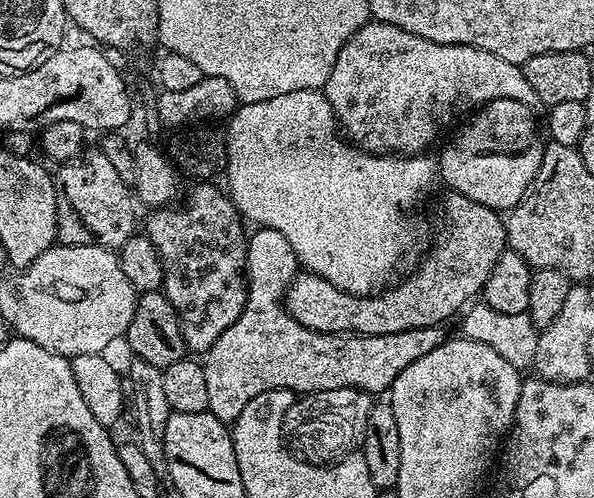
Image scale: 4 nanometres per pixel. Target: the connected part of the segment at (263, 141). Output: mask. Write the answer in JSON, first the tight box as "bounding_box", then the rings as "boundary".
{"bounding_box":[224,90,436,296],"boundary":[[[317,90],[287,92],[285,96],[272,96],[272,100],[243,102],[229,116],[228,124],[230,124],[230,127],[225,127],[224,130],[226,137],[224,179],[226,178],[227,184],[230,185],[228,193],[230,199],[234,201],[234,207],[238,209],[239,214],[242,215],[247,223],[258,222],[254,224],[259,227],[276,228],[276,232],[282,233],[288,240],[288,244],[292,244],[292,252],[296,252],[299,263],[309,273],[328,280],[328,284],[332,284],[349,294],[369,296],[387,289],[395,279],[405,275],[411,269],[412,264],[419,261],[420,255],[427,249],[428,241],[426,242],[421,228],[418,227],[417,220],[414,219],[414,209],[425,200],[426,193],[430,190],[430,181],[436,178],[436,162],[433,157],[367,154],[359,150],[357,146],[340,137],[339,131],[336,129],[334,109],[328,104],[325,93]]]}

